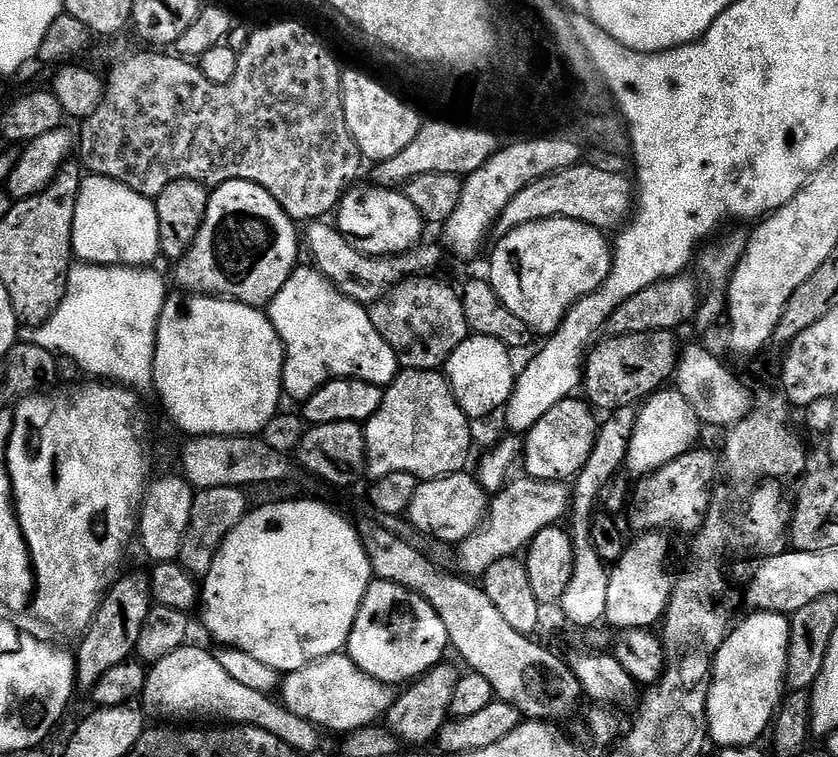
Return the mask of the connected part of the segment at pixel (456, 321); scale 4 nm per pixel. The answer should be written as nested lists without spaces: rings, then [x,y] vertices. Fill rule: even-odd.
[[[427,275],[405,278],[371,305],[372,321],[378,331],[390,342],[404,370],[440,370],[450,356],[470,335],[464,298],[440,280],[427,280]],[[432,304],[437,308],[432,312]],[[432,312],[432,329],[423,332],[419,320]]]

